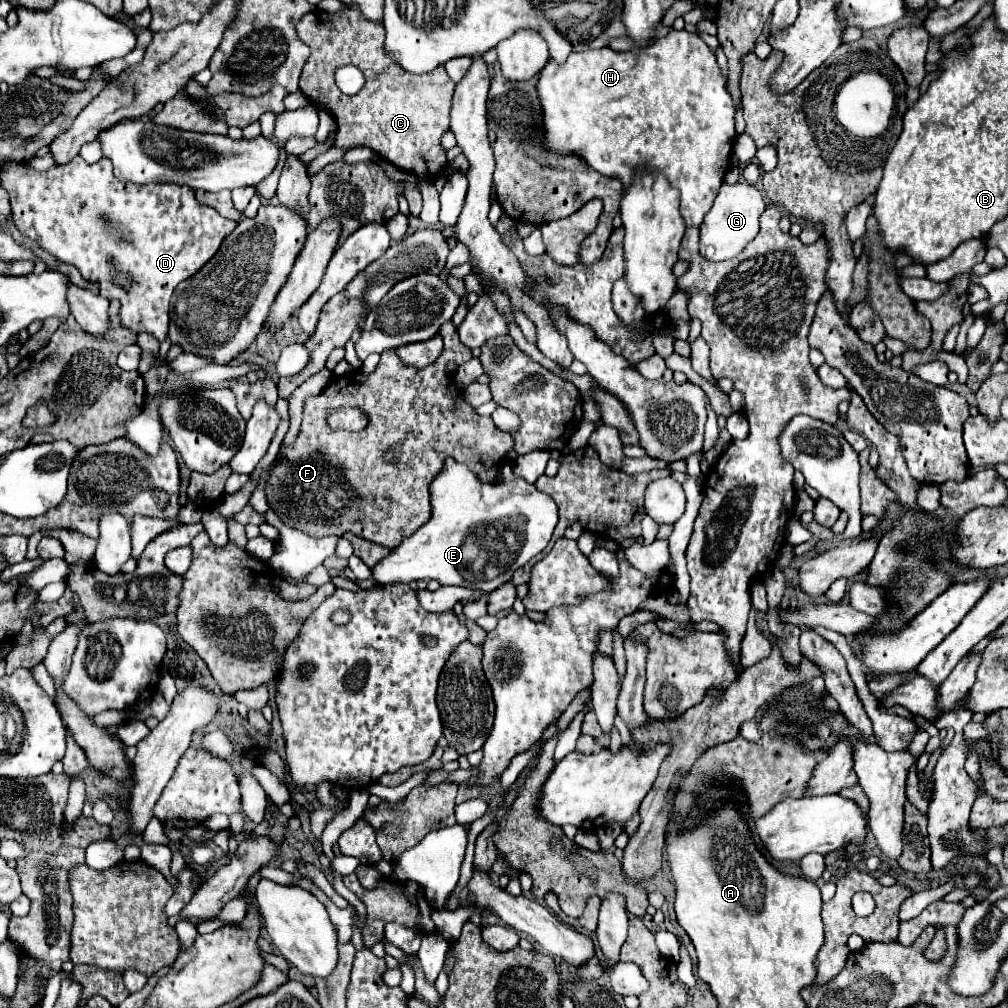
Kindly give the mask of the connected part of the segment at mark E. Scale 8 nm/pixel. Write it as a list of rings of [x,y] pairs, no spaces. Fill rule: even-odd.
[[[448,459],[434,485],[430,485],[432,519],[372,567],[374,581],[386,585],[436,579],[442,585],[482,589],[486,593],[508,583],[516,569],[548,545],[558,511],[550,495],[514,475],[509,461],[501,473],[503,483],[480,483],[466,465]]]

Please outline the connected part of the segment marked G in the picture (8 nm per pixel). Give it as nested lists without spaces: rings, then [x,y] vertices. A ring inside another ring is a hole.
[[[738,181],[734,185],[724,183],[712,209],[706,213],[700,225],[700,255],[708,261],[726,261],[736,257],[758,235],[758,217],[764,209],[764,197],[756,187],[748,185],[746,181]]]

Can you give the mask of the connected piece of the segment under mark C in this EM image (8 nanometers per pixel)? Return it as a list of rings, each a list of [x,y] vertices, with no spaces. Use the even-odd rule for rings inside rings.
[[[350,5],[344,11],[338,11],[334,15],[326,11],[306,13],[296,25],[296,33],[298,33],[298,39],[310,47],[310,57],[304,63],[302,77],[300,77],[300,91],[308,97],[308,101],[314,107],[324,107],[336,119],[338,133],[334,139],[334,147],[344,149],[344,151],[350,151],[354,147],[370,147],[382,159],[416,175],[418,179],[428,179],[428,181],[436,179],[440,169],[446,167],[446,153],[440,147],[440,137],[450,127],[448,115],[450,115],[450,103],[452,103],[452,95],[456,87],[452,79],[448,77],[444,65],[436,67],[432,73],[422,73],[422,75],[406,73],[402,67],[398,67],[398,63],[394,63],[386,55],[382,23],[364,19],[362,13]],[[350,63],[358,67],[366,79],[366,85],[352,97],[344,95],[334,83],[336,69]]]

